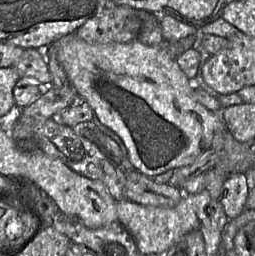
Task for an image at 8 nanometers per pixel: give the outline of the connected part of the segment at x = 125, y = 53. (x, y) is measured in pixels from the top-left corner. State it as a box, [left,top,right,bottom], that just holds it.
[50,32,225,178]

